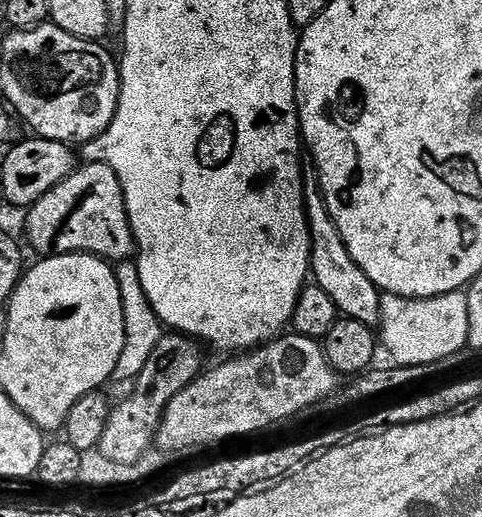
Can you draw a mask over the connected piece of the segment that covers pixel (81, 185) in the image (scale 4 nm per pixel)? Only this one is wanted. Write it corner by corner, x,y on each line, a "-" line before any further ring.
103,162
86,163
85,167
78,167
59,185
53,186
51,192
47,193
34,203
28,211
29,222
27,224
29,242
34,250
41,256
52,256
54,254
67,254
80,251
85,240
88,240
86,249
90,253
104,256
109,260
125,258
134,253
135,243
133,230
129,226
129,217
125,207
123,188
115,176
111,167

